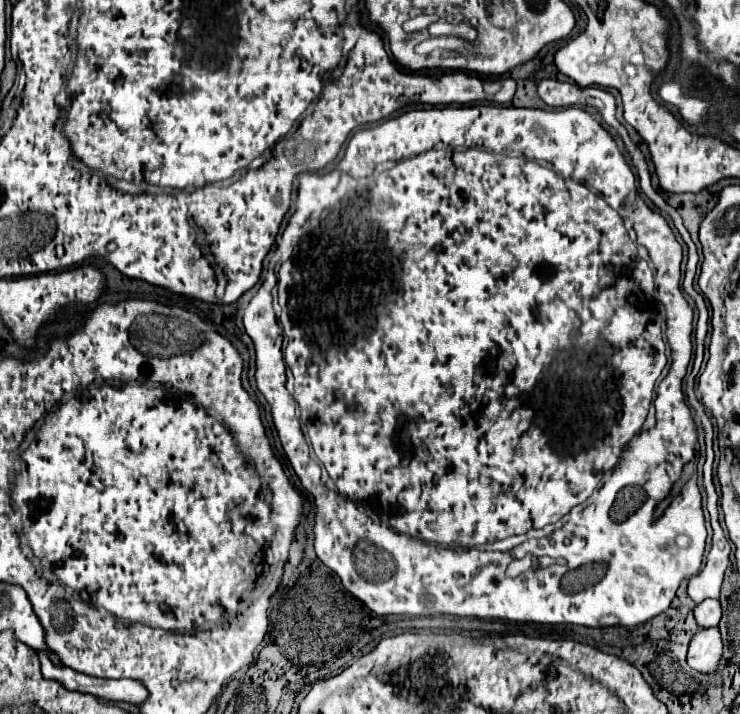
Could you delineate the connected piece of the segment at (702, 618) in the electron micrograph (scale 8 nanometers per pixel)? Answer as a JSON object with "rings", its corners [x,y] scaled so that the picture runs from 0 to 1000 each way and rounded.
{"rings":[[[950,840],[939,849],[939,868],[945,880],[966,880],[974,868],[974,849],[969,840]]]}

